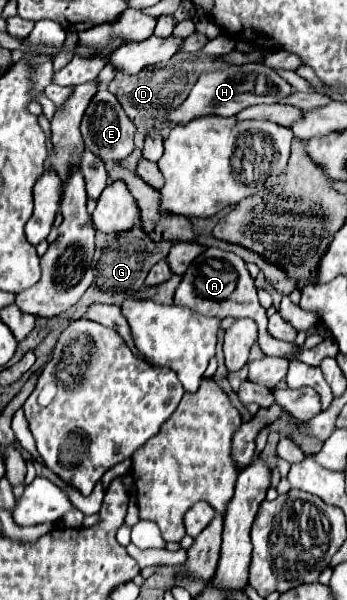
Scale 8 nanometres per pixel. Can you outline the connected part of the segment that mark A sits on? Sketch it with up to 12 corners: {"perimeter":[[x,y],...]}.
{"perimeter":[[204,250],[184,272],[174,304],[198,314],[252,318],[266,356],[294,344],[266,330],[244,260]]}

